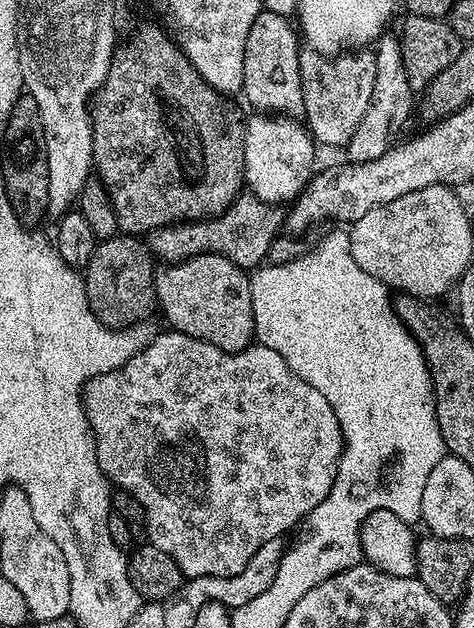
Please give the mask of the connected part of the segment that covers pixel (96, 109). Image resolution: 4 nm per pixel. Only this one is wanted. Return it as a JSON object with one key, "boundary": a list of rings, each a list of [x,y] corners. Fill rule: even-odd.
{"boundary":[[[140,23],[124,39],[127,41],[116,47],[109,74],[89,105],[93,168],[99,183],[107,190],[120,229],[127,234],[146,234],[167,224],[220,216],[245,188],[244,117],[239,117],[238,110],[227,101],[230,99],[204,84],[189,58],[164,32],[155,24]]]}

